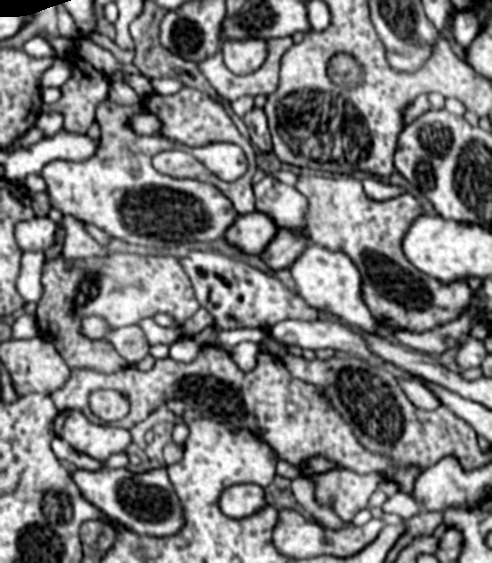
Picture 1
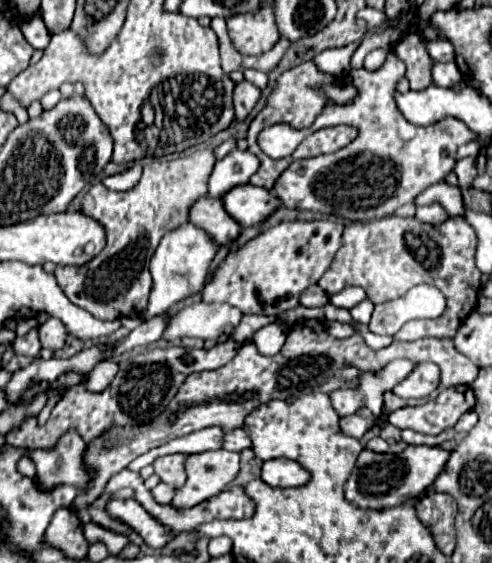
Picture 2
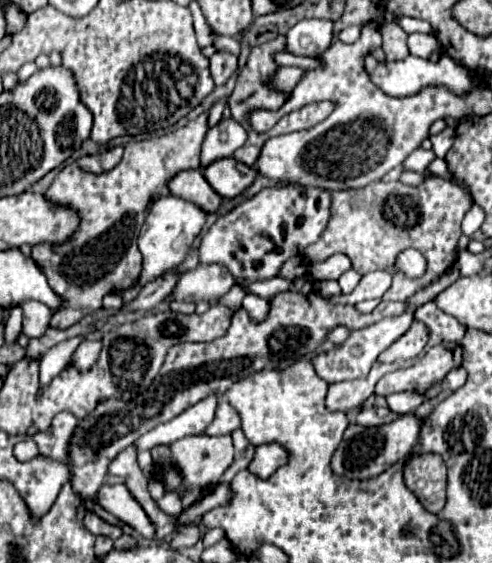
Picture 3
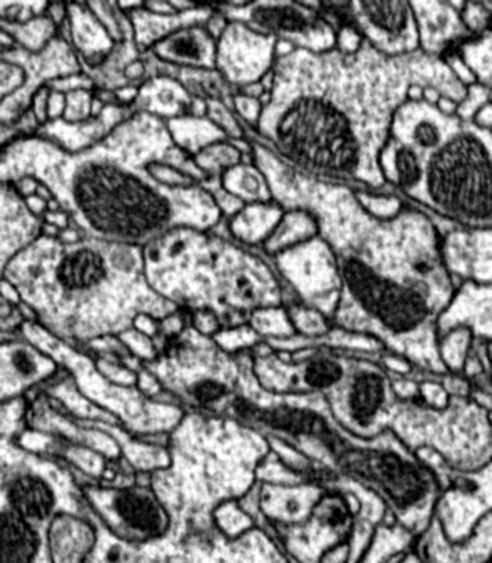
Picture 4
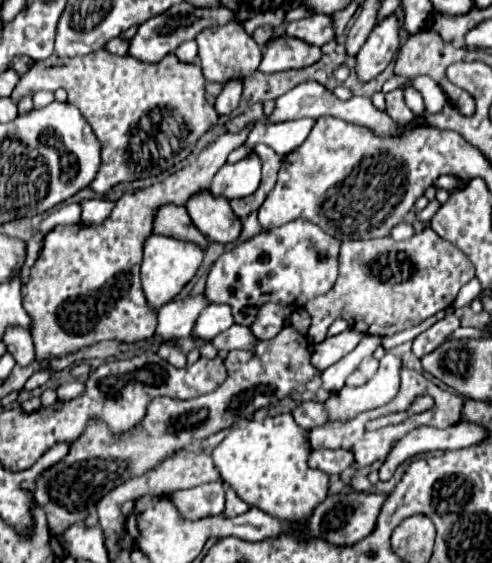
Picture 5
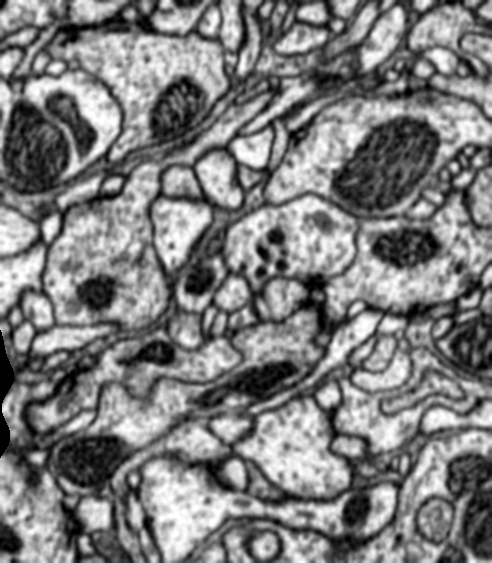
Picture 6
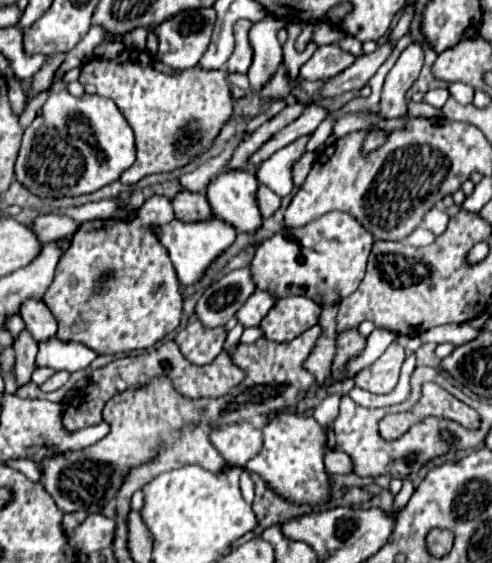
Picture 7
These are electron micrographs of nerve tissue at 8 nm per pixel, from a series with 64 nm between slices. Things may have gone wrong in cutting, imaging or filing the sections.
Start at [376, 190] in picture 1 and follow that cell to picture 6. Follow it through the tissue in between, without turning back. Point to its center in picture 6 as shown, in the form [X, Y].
[113, 185]

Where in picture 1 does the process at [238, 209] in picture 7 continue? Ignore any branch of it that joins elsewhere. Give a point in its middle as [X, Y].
[250, 232]

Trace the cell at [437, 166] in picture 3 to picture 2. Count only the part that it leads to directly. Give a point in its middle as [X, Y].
[490, 252]

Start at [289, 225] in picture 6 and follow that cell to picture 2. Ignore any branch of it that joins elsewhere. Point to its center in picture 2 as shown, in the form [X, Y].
[267, 275]

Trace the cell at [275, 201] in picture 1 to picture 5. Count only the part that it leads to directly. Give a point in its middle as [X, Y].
[242, 179]

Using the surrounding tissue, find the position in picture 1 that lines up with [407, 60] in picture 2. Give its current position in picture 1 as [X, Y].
[91, 99]

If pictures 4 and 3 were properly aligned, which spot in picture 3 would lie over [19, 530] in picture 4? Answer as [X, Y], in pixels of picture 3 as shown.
[477, 466]

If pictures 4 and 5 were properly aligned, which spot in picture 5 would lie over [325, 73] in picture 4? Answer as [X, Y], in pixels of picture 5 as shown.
[149, 76]

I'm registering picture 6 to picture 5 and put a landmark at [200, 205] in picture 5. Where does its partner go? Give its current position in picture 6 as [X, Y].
[212, 173]

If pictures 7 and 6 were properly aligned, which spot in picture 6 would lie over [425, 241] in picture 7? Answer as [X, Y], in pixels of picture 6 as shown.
[419, 215]

